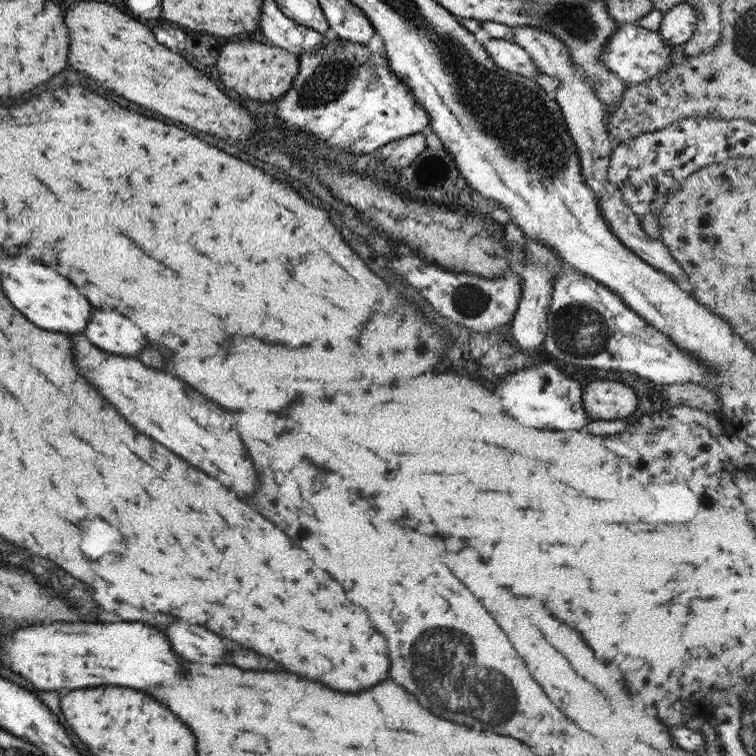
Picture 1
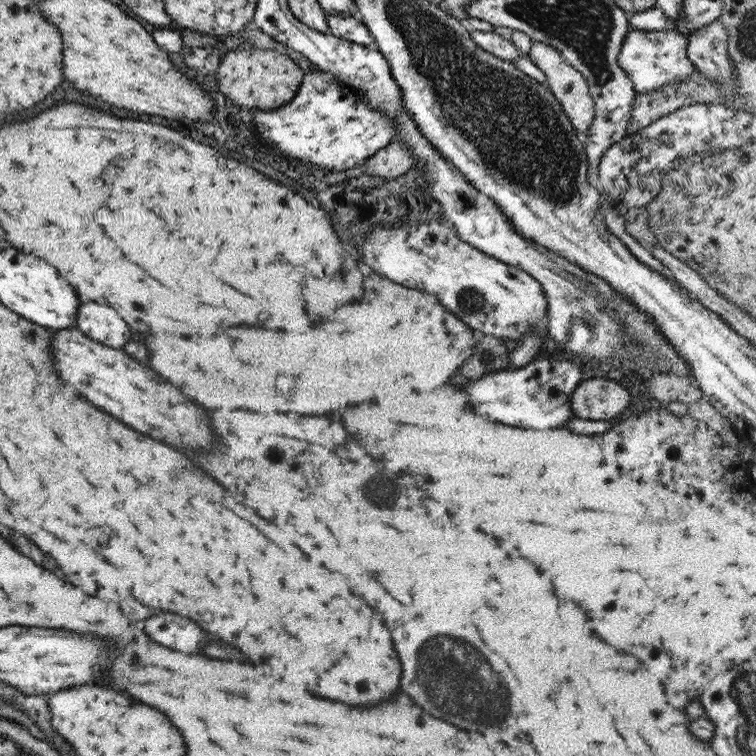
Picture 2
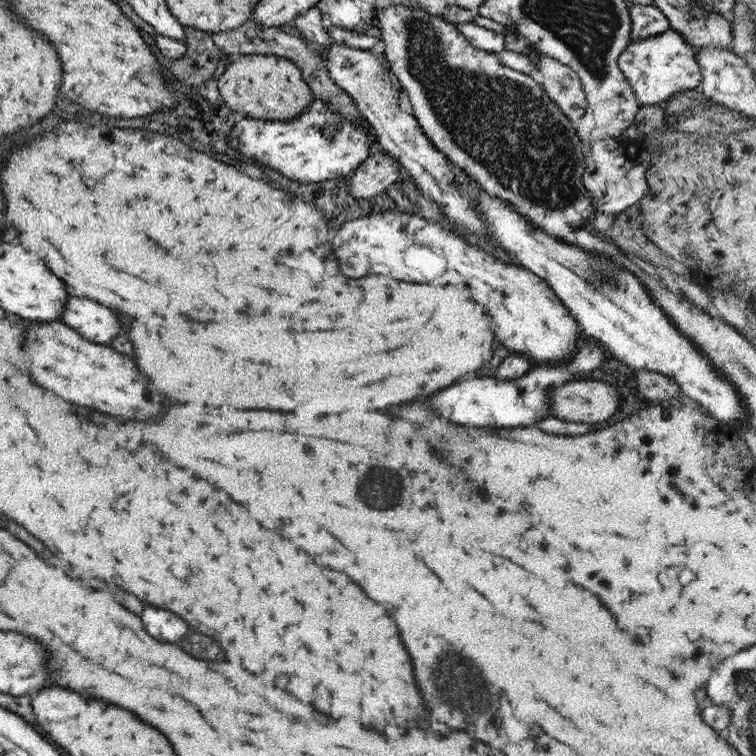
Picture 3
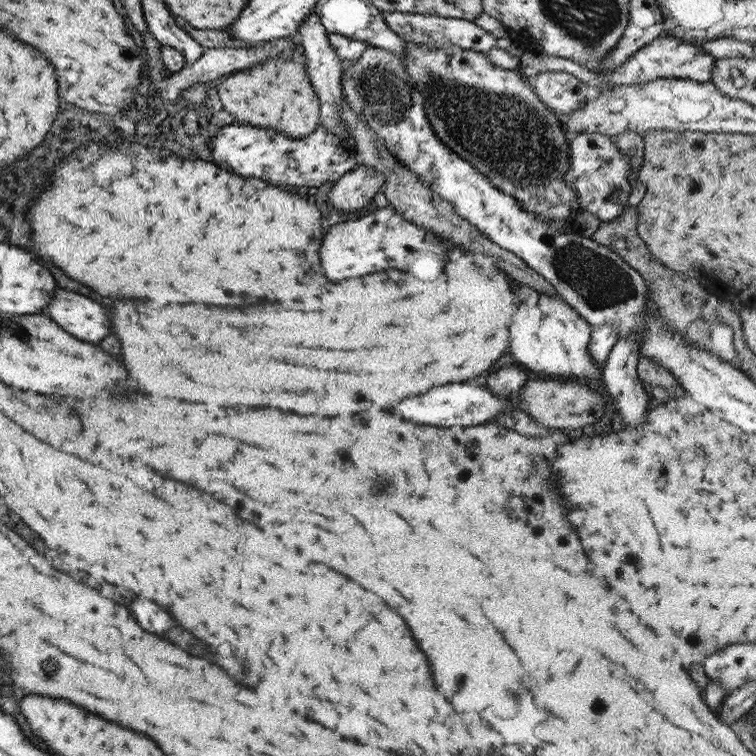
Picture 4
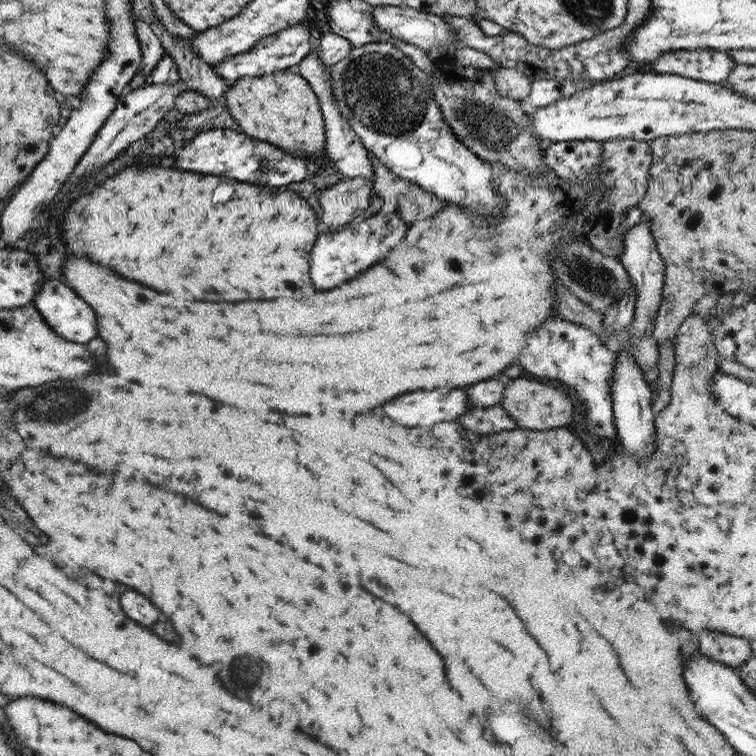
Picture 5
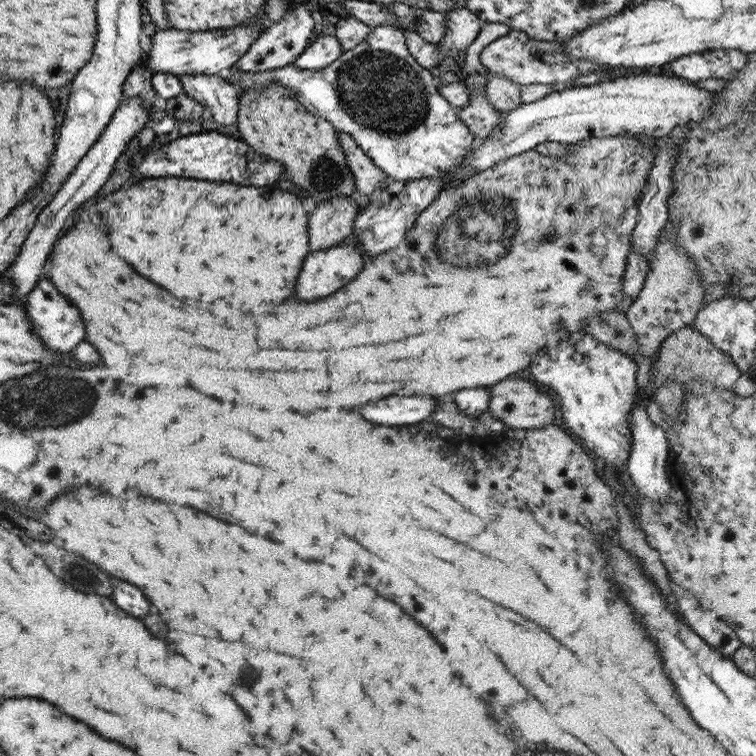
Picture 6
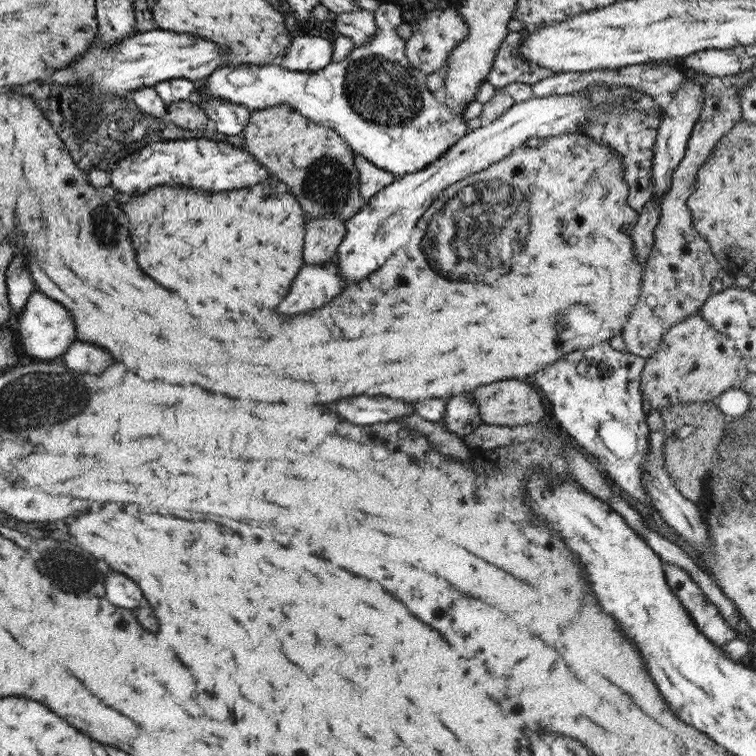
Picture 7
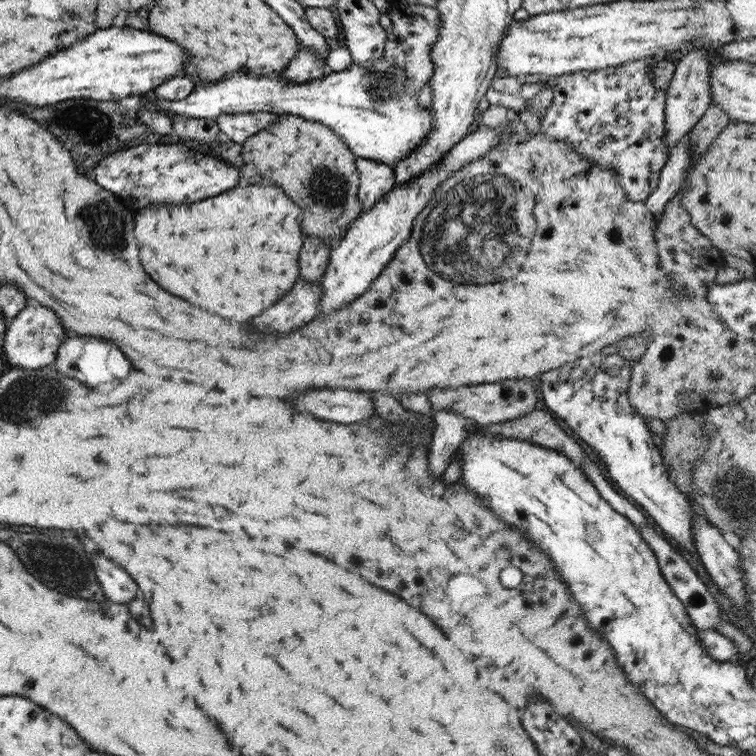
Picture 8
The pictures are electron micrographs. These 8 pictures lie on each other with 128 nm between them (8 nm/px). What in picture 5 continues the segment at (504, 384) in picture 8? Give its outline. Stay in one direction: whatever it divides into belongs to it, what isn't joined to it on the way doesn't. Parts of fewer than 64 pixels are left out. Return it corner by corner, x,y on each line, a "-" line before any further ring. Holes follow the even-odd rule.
525,378
505,380
499,404
518,428
529,431
547,430
569,425
572,422
571,419
580,410
578,406
575,407
571,404
571,398
561,390
539,384
539,382
531,382

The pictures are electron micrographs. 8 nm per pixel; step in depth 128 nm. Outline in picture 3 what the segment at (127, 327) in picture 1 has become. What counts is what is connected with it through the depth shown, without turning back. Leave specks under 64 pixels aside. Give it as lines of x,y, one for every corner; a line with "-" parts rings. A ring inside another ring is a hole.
77,296
67,298
67,304
61,314
61,322
67,324
85,340
97,344
111,342
111,338
115,338
121,330
115,314
111,314
105,306

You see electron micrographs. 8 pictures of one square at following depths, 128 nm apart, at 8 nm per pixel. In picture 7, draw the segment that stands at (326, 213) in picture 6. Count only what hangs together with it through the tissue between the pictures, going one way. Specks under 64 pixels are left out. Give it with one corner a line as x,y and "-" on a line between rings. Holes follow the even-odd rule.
323,216
305,226
303,262
325,264
334,258
337,245
345,235
345,220
339,216

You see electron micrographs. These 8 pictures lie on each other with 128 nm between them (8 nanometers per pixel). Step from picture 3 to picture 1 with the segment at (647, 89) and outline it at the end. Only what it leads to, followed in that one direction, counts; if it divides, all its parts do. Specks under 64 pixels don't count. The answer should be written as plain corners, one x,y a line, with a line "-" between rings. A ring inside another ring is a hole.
636,22
631,24
621,24
607,42
602,51
600,60
609,71
615,73
619,79
625,84
639,84
639,82
647,81
653,76
659,76
659,72
663,74
667,68
671,68
671,53
674,48
670,48
661,35
651,32
645,28
641,28

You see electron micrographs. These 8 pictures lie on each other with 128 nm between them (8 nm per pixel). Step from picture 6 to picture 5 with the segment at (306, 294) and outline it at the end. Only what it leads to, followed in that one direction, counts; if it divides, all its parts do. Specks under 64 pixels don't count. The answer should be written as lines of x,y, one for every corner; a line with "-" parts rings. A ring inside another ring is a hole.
394,212
387,215
378,213
369,216
361,222
349,222
339,230
331,230
316,236
311,248
309,260
309,278
315,290
329,290
339,287
371,265
381,261
387,251
405,239
407,224

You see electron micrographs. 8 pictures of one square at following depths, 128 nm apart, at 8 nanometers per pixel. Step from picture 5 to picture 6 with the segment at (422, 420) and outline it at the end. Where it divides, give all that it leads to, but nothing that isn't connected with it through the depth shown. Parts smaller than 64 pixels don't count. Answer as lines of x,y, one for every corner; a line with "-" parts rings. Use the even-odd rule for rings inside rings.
389,396
359,408
359,416
367,422
383,426
415,424
421,420
427,421
435,404
437,400
427,396

